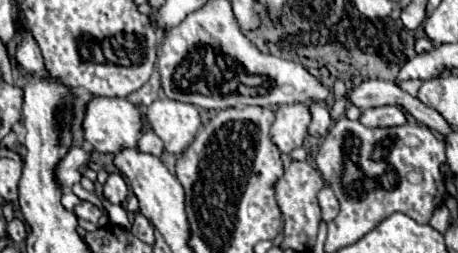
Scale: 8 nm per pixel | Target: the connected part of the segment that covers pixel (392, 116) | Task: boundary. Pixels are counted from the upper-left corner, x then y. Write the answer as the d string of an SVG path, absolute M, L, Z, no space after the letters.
M372 107L362 111L360 123L366 127L394 127L394 125L404 125L406 117L400 107Z

